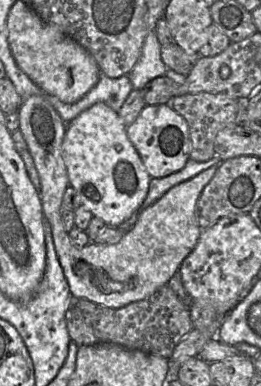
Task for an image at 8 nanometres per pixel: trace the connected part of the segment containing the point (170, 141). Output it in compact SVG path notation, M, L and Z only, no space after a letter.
M170 104L146 105L135 121L127 126L126 132L151 178L175 173L190 160L191 141L187 121Z

